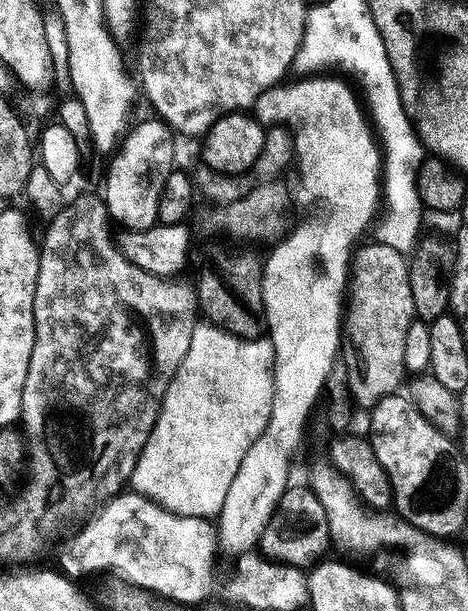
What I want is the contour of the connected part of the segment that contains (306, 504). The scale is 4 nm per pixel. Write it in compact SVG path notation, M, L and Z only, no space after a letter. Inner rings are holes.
M288 485L281 494L281 502L269 526L261 534L258 551L272 562L296 566L306 565L306 560L318 550L318 540L330 541L333 524L330 524L327 510L313 489L305 486Z

